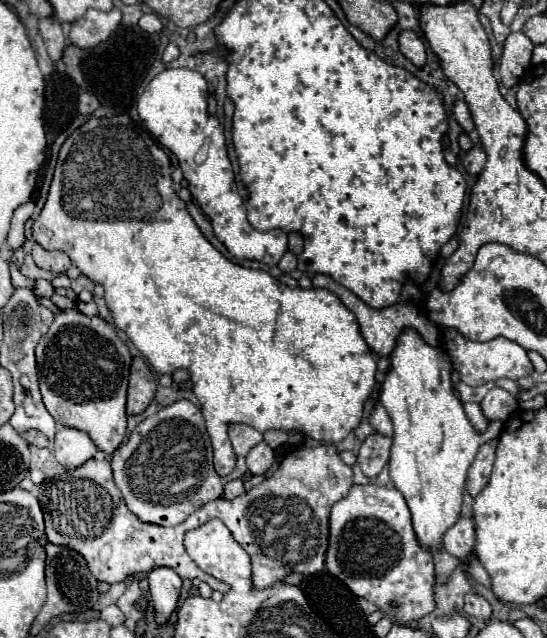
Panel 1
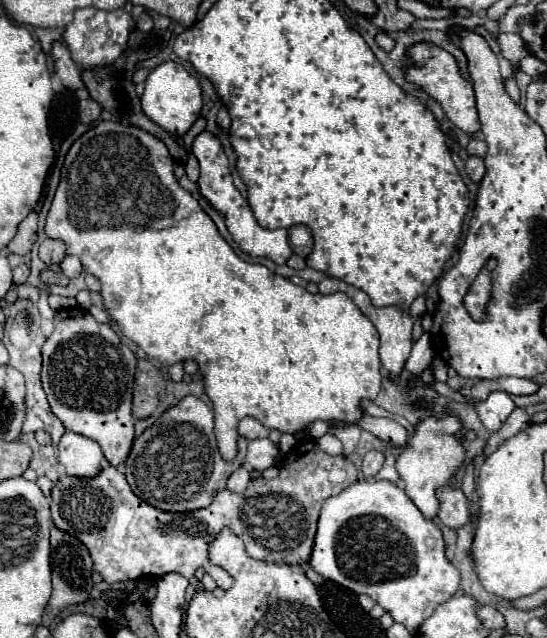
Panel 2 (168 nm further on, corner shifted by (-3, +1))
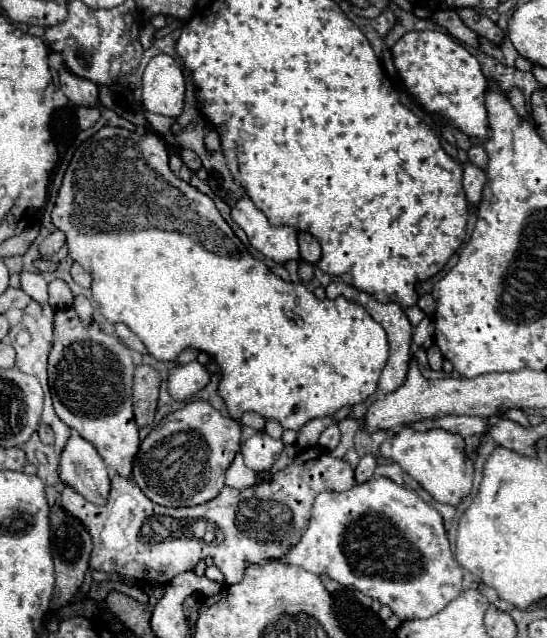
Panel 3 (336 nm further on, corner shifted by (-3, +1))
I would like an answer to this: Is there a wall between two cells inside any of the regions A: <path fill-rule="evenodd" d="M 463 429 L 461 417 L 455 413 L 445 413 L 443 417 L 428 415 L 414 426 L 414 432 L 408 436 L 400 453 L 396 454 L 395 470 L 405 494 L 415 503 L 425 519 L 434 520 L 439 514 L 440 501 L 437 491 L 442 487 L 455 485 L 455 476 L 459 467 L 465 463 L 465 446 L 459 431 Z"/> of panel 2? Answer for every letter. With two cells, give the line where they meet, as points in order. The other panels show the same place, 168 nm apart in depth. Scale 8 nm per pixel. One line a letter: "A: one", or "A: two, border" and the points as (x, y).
A: one

